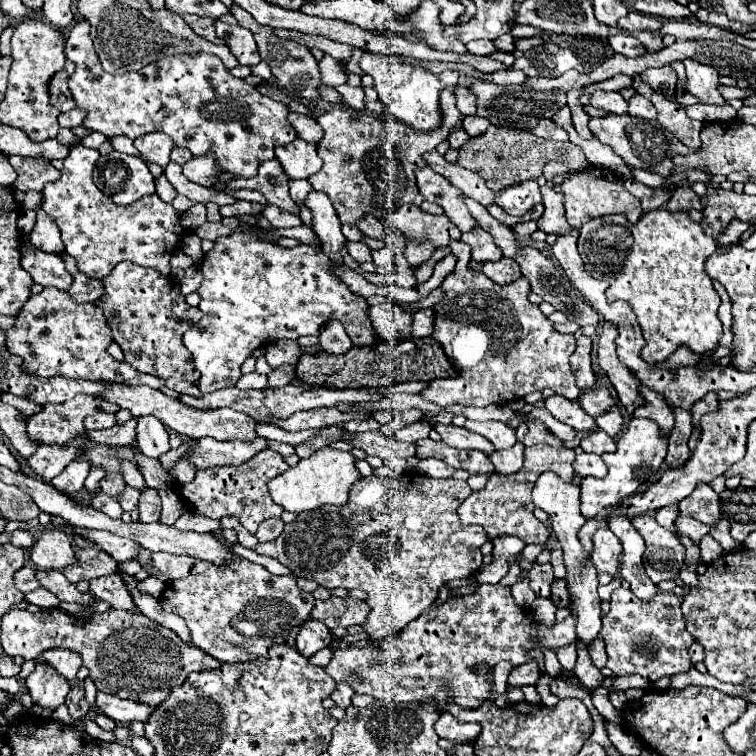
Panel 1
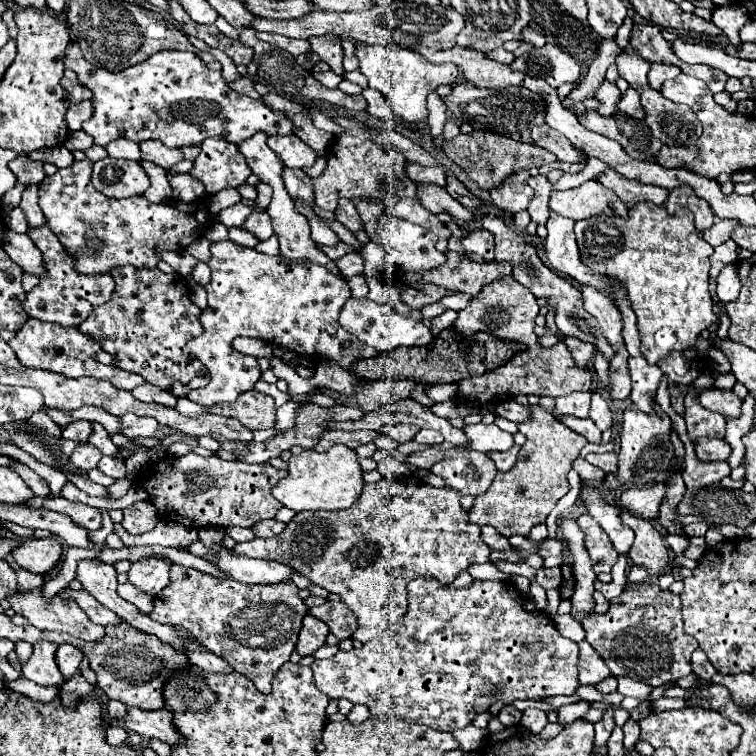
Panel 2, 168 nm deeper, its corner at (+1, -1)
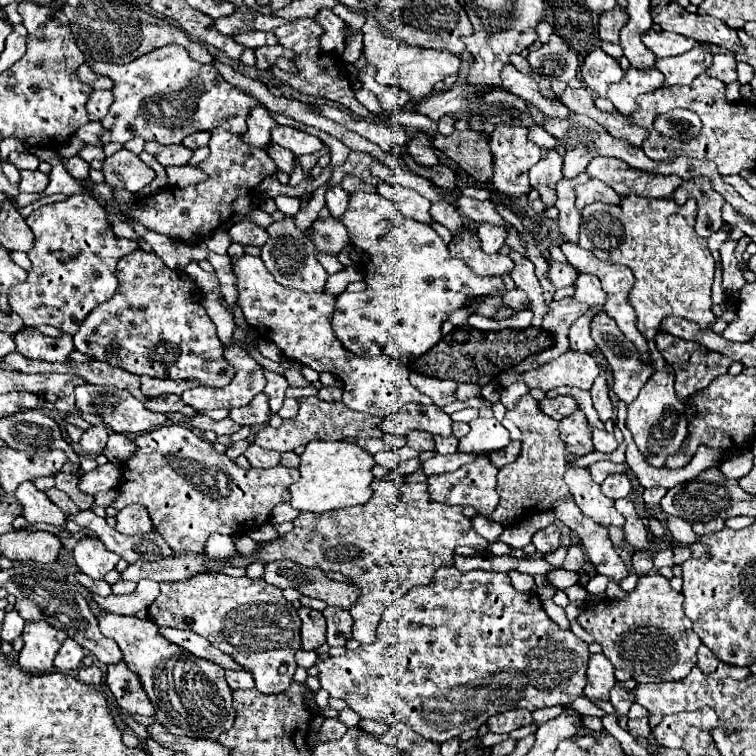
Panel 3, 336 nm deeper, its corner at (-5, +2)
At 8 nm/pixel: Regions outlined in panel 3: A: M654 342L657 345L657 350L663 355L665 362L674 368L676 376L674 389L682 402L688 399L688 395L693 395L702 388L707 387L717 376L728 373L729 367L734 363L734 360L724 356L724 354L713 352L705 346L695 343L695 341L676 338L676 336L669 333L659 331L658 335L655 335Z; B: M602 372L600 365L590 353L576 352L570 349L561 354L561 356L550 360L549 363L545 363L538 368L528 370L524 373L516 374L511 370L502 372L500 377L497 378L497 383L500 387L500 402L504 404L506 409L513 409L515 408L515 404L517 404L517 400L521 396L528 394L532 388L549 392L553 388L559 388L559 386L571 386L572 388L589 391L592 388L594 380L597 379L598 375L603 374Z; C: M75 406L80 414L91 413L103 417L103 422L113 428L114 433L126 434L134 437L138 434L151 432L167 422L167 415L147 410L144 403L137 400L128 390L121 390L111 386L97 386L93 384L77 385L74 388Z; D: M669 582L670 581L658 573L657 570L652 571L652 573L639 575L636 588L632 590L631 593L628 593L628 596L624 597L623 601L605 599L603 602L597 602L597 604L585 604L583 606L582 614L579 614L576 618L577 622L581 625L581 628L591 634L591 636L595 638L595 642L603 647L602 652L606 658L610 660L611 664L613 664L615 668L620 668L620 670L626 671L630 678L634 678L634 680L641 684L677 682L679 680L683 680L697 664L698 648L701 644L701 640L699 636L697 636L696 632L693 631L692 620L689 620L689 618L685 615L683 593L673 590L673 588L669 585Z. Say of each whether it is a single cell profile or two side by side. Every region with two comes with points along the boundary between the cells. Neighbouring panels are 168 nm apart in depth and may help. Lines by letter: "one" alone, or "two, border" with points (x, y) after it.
A: one
B: two, border (500, 388), (505, 387), (509, 383), (512, 384), (516, 380), (521, 380), (529, 389)
C: one
D: one

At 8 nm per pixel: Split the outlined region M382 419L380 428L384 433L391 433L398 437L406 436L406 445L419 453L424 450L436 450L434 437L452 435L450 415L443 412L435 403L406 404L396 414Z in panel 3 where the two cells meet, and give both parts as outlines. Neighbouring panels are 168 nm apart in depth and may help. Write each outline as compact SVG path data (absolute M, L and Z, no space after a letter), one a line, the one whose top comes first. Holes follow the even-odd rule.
M435 403L431 405L406 404L396 414L382 419L380 428L383 432L398 437L406 436L414 431L428 432L433 437L452 435L450 415L443 412Z
M414 431L409 432L407 437L406 445L412 448L413 450L417 450L417 452L423 452L424 450L436 450L436 445L434 441L434 437L428 432L422 431Z

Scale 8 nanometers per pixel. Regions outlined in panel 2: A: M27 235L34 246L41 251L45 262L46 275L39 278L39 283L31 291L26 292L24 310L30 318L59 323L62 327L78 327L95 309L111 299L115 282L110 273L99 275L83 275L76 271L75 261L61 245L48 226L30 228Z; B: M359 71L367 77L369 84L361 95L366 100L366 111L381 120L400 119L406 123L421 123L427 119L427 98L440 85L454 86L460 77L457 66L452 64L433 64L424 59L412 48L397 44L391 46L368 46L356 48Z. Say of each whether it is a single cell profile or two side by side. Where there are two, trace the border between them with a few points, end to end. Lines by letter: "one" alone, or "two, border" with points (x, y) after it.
A: one
B: two, border (369, 87), (378, 90), (384, 96), (397, 118)

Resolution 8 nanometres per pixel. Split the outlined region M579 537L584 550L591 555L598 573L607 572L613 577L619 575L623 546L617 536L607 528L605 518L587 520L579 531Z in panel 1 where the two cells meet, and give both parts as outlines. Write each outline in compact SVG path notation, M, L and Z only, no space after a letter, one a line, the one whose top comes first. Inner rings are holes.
M595 517L587 520L579 531L579 537L584 545L584 550L589 554L591 553L591 550L594 549L594 544L591 541L591 535L594 534L595 529L598 529L599 527L607 527L607 521L605 518Z
M607 527L595 529L591 535L594 549L591 550L591 560L598 573L607 572L611 576L619 575L623 546L617 536Z

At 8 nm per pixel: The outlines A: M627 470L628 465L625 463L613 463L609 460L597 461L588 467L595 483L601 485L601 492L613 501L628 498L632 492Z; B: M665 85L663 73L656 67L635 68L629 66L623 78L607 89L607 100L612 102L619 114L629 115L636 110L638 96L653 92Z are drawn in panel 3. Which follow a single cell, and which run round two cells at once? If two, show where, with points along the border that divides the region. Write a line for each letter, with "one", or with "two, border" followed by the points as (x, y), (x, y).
A: two, border (625, 473), (611, 473), (602, 484)
B: one

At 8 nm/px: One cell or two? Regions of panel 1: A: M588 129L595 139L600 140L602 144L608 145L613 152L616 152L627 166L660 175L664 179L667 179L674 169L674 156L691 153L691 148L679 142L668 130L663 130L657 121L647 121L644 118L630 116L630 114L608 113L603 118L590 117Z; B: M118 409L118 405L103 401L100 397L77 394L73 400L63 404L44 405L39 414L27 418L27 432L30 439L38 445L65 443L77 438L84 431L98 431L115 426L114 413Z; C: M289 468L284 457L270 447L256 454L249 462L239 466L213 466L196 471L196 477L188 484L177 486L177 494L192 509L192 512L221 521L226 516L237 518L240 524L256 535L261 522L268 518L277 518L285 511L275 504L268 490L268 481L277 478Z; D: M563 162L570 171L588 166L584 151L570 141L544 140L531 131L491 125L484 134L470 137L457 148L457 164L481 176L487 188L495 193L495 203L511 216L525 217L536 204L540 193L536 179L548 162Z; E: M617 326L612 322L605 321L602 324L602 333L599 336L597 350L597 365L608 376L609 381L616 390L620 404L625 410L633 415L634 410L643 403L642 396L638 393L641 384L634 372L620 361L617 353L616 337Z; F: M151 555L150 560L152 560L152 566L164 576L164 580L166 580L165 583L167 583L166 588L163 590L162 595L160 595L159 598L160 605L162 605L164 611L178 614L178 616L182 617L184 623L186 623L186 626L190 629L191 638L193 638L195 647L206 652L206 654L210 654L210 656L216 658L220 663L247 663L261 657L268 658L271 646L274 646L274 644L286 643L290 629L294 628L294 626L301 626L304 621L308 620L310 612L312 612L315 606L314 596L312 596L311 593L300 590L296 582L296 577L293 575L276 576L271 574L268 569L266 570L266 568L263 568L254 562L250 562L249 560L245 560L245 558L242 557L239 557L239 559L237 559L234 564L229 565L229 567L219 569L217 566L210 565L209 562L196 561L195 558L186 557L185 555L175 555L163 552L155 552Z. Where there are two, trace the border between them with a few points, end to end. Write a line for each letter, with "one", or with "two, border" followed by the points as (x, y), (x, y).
A: one
B: two, border (113, 413), (100, 411), (89, 414), (82, 423), (82, 427), (85, 430)
C: one
D: two, border (535, 180), (532, 178), (525, 179), (494, 192)
E: one
F: two, border (196, 561), (184, 577), (167, 583)

